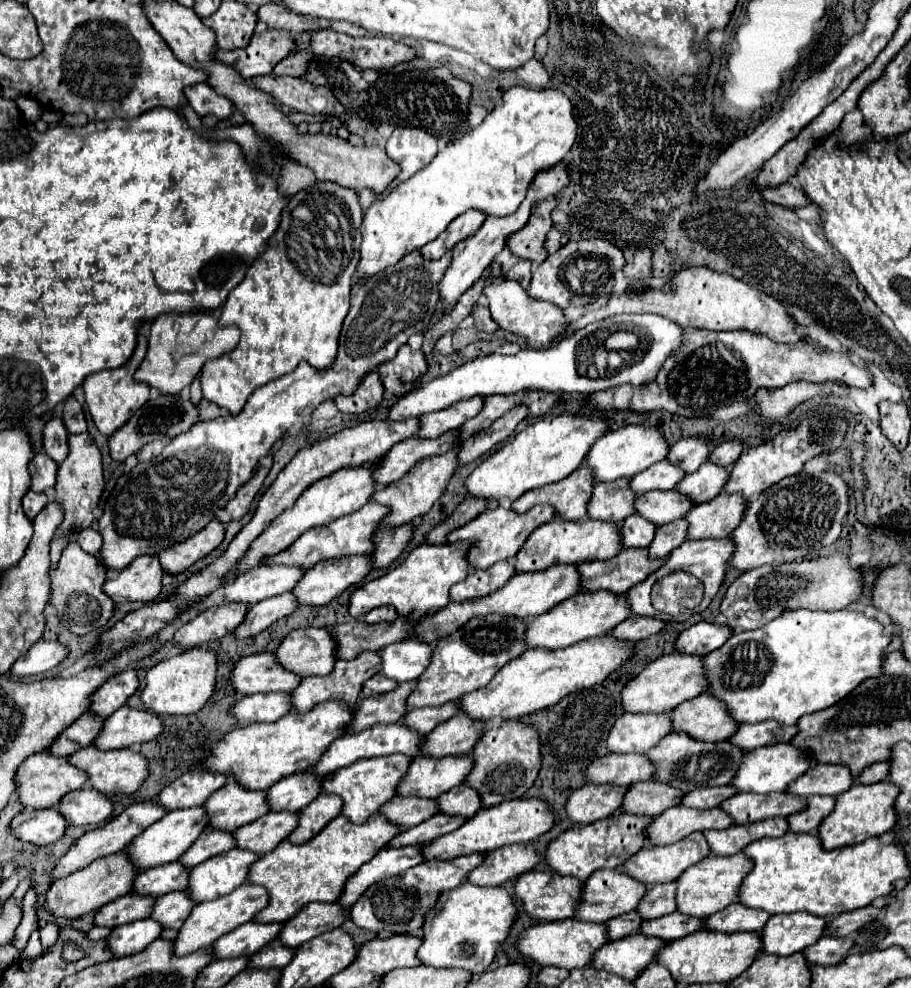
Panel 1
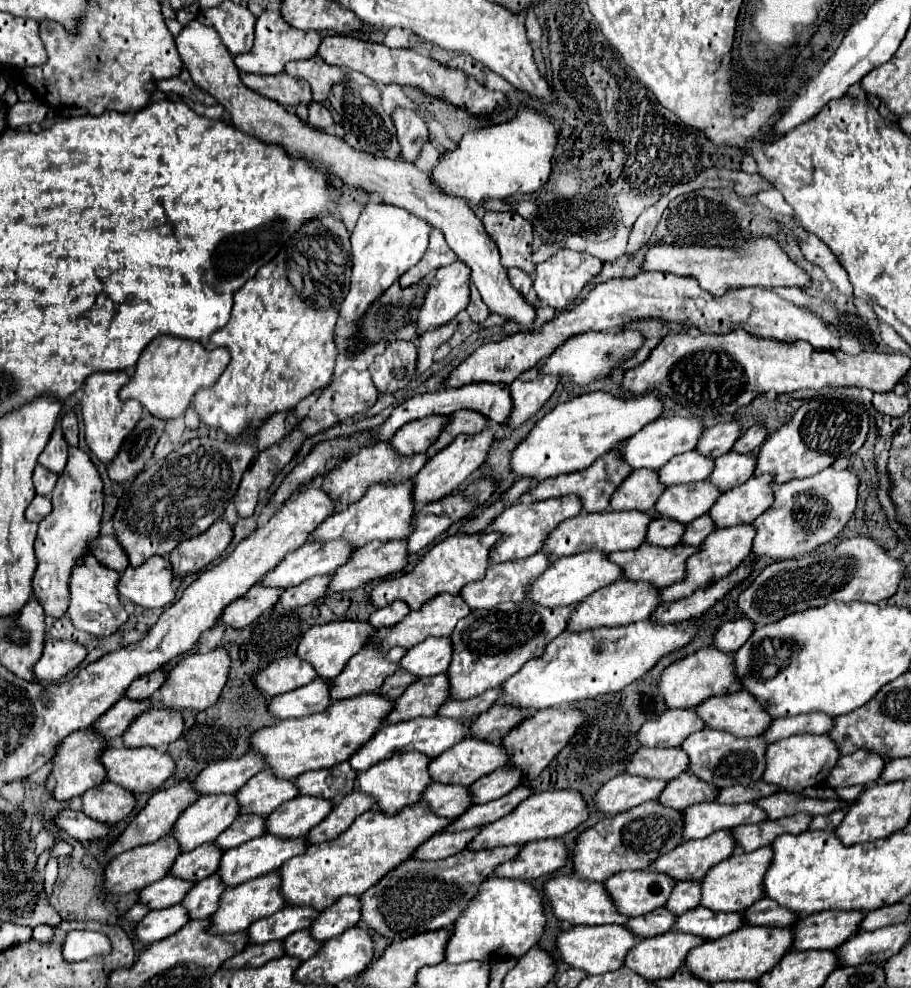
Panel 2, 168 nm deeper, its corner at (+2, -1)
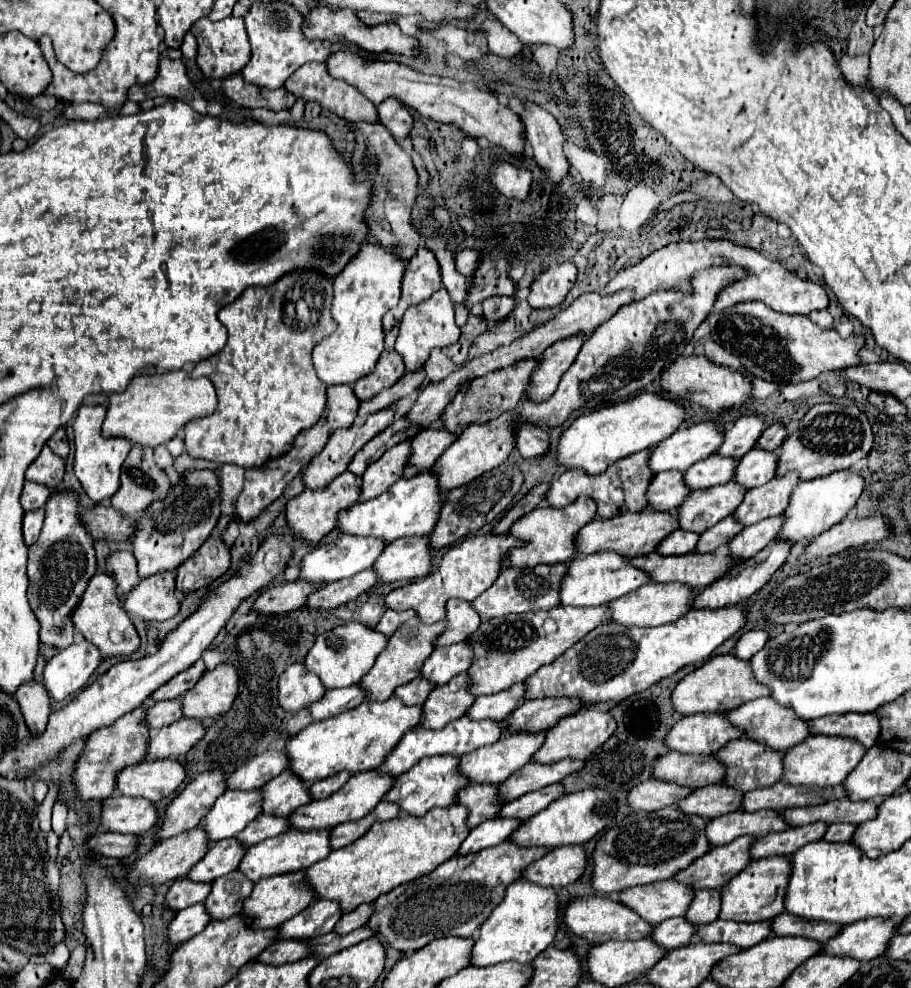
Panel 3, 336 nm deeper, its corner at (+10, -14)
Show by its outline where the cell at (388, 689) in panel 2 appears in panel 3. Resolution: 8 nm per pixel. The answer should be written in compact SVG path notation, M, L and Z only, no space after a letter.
M416 677L414 681L410 681L410 683L402 685L402 687L398 687L398 689L394 691L394 695L400 697L406 705L422 705L434 687L436 687L436 685L430 683L428 679Z

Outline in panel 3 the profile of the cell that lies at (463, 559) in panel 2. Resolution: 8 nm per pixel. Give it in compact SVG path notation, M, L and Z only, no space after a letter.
M476 535L476 537L468 537L460 543L456 543L444 557L442 563L436 571L432 571L430 575L416 579L404 587L394 589L392 593L386 595L386 605L390 609L416 609L418 617L424 623L436 623L442 621L446 617L446 601L452 597L458 599L466 599L466 601L474 601L478 595L482 595L482 591L486 591L494 579L500 575L500 565L502 565L502 557L512 549L512 547L520 547L526 545L524 541L512 537L512 535Z

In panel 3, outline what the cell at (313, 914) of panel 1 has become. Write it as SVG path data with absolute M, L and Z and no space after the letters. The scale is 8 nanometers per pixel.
M364 903L364 905L360 905L356 911L346 913L346 915L338 921L338 925L336 925L334 931L340 933L340 935L346 935L346 933L350 933L350 931L366 925L372 913L374 913L374 903Z

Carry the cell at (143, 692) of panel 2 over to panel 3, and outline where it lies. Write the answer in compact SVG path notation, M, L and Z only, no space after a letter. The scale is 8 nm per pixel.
M198 659L190 669L178 673L176 677L172 677L168 683L164 683L158 691L154 691L150 695L152 701L164 701L164 699L176 699L182 693L186 693L190 687L194 687L194 683L198 683L198 679L202 677L202 673L206 671L204 661Z

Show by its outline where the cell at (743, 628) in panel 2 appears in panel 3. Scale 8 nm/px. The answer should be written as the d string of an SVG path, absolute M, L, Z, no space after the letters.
M746 631L746 633L738 639L736 649L734 649L734 655L748 661L752 655L756 655L756 653L766 645L768 639L770 639L770 635L768 635L766 631Z

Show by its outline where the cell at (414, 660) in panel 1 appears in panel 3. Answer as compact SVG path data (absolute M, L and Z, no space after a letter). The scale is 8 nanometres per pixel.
M456 643L450 647L436 647L434 653L426 659L420 675L434 681L436 685L448 683L454 675L466 673L472 663L472 647L470 643Z

